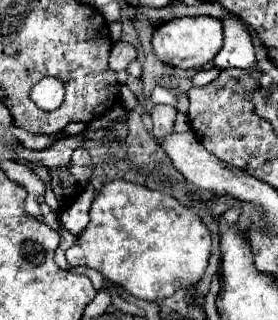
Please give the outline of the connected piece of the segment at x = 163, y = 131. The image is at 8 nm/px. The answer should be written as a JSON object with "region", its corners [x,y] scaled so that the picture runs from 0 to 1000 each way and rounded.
{"region":[[[558,325],[550,331],[550,350],[543,350],[543,369],[550,381],[550,419],[565,438],[579,431],[601,431],[608,419],[622,419],[626,381],[640,347],[608,328]]]}

